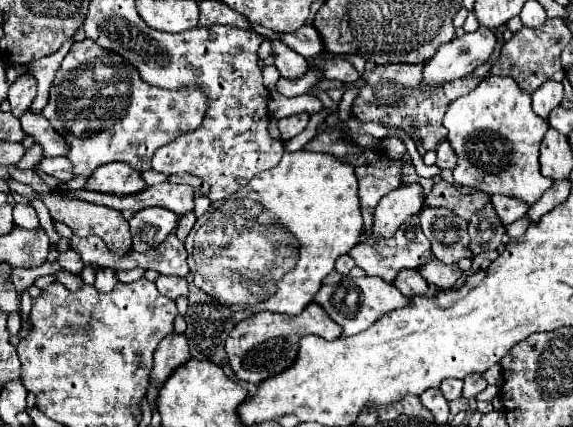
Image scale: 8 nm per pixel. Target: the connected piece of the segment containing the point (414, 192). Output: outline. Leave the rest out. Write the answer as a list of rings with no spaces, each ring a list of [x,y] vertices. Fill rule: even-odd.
[[[413,183],[413,185],[401,185],[399,189],[387,193],[379,205],[375,207],[373,213],[373,239],[389,239],[391,235],[395,235],[395,231],[399,229],[399,225],[419,213],[423,207],[423,189],[421,185]]]

